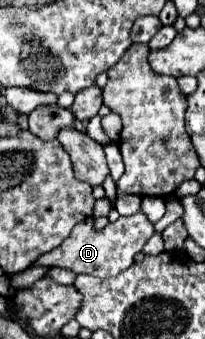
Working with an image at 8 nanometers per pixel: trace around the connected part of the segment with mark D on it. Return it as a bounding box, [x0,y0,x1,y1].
[36,212,154,278]

